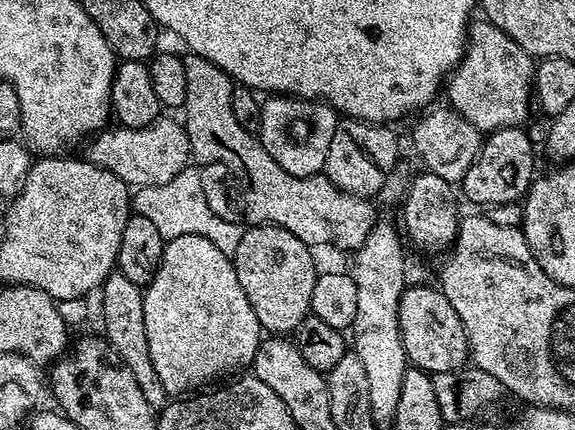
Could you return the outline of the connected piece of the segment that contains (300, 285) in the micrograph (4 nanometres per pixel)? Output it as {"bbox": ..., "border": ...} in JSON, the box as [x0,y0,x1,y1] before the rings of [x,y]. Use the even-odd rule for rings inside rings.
{"bbox":[232,224,320,334],"border":[[[255,224],[243,230],[232,260],[238,282],[265,332],[291,334],[311,312],[314,283],[320,276],[314,255],[308,244],[281,226]]]}

